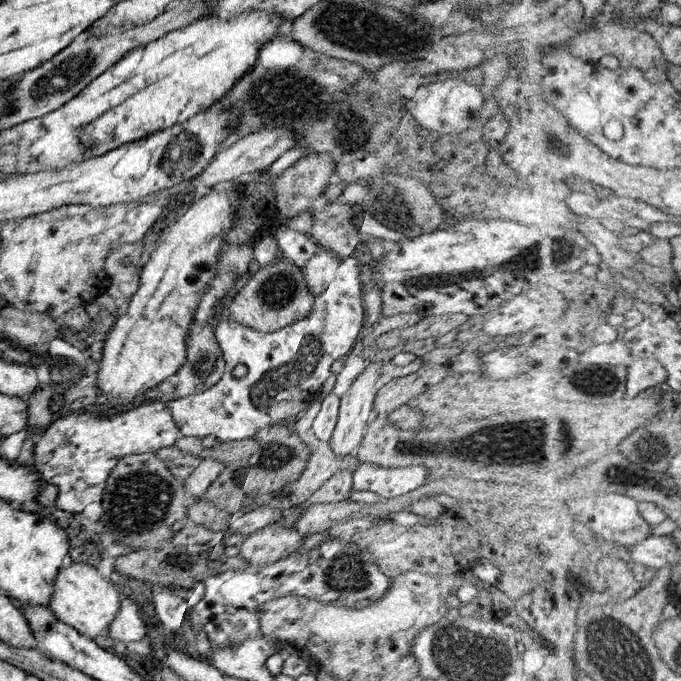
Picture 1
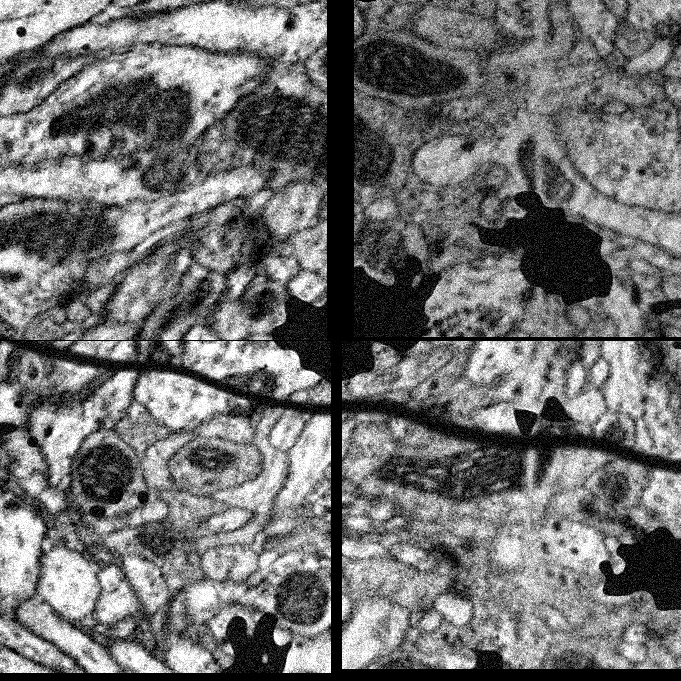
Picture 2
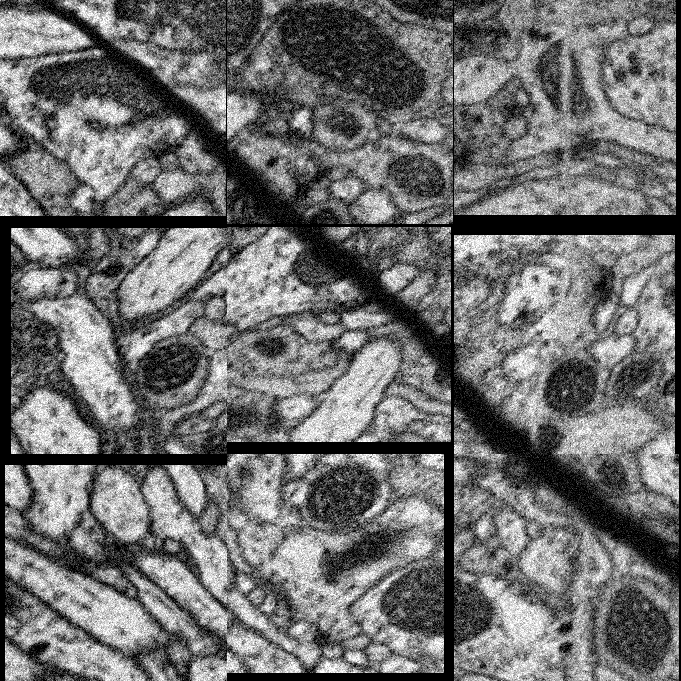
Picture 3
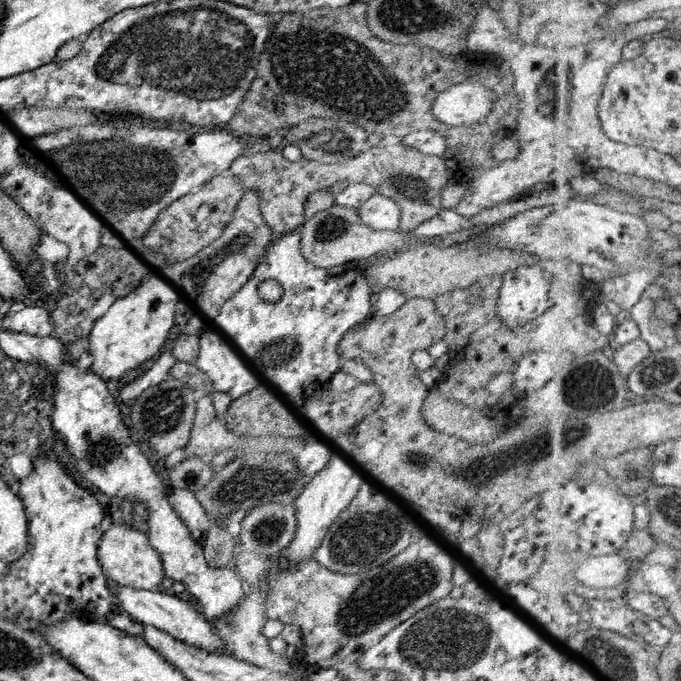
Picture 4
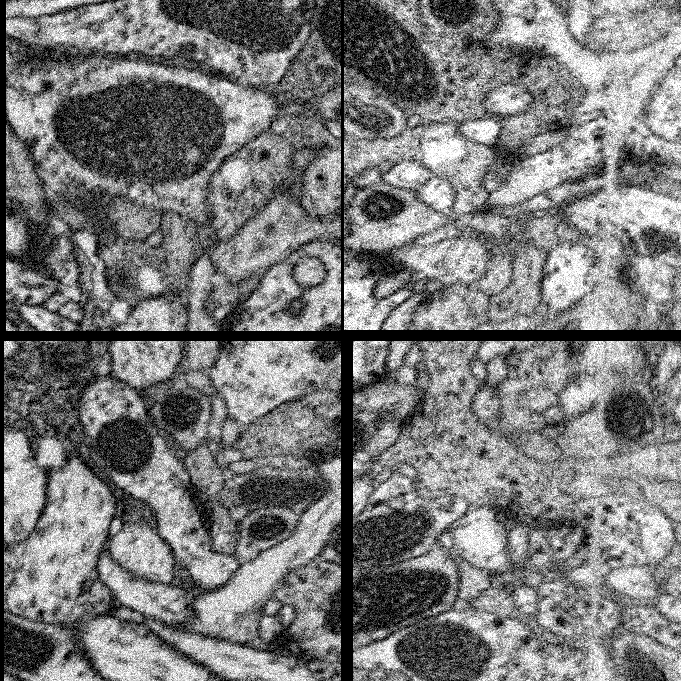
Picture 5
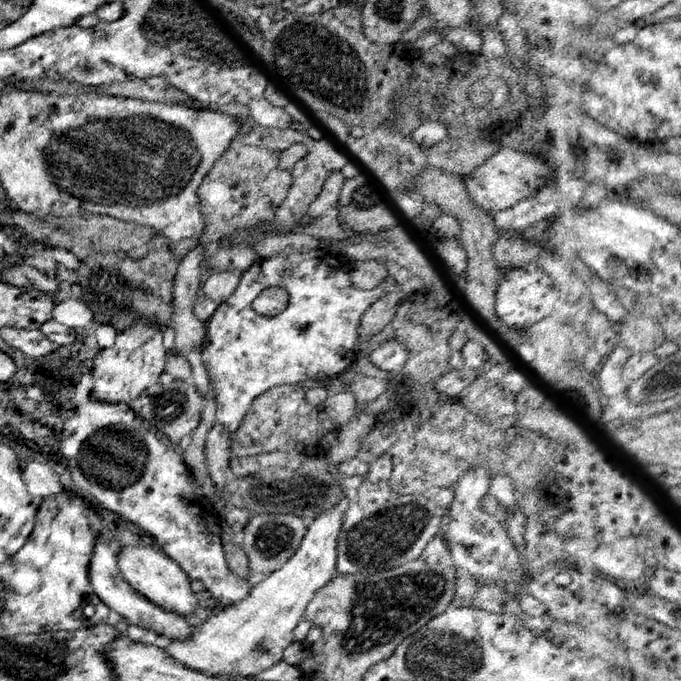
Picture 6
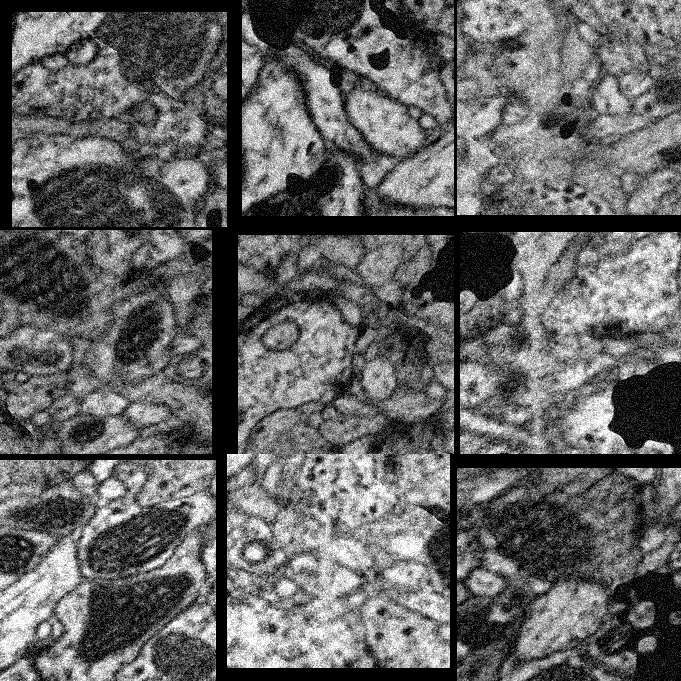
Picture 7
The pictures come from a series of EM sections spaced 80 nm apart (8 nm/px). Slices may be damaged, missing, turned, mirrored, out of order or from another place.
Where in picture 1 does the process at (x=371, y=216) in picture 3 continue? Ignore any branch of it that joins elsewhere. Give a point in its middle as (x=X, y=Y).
(x=321, y=273)

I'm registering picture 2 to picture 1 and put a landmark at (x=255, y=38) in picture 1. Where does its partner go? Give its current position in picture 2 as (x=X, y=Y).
(x=268, y=68)

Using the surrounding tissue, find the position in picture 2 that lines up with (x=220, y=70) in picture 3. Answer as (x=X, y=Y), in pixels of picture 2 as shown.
(x=166, y=175)

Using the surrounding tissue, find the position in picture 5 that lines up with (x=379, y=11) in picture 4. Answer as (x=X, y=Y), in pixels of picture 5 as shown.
(x=426, y=1)

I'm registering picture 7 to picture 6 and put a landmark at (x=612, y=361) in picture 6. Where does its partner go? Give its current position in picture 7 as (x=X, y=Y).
(x=603, y=81)

